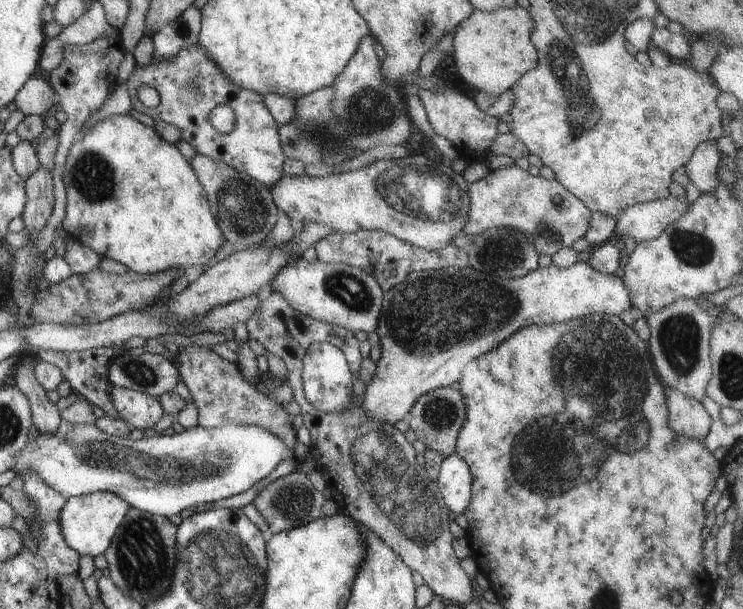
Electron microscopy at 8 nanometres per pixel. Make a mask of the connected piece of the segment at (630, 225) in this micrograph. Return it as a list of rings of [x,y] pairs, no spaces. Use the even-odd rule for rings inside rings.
[[[671,195],[656,201],[637,203],[617,218],[615,231],[622,239],[630,236],[637,243],[650,241],[658,238],[670,224],[689,212],[689,208],[686,199]]]

